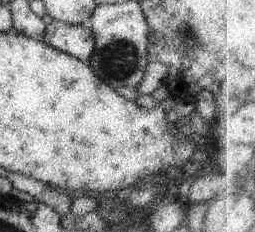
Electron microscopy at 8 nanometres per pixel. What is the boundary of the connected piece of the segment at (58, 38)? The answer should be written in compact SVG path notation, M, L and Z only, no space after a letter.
M57 20L46 26L43 43L87 62L95 51L92 31L88 25L69 25Z

